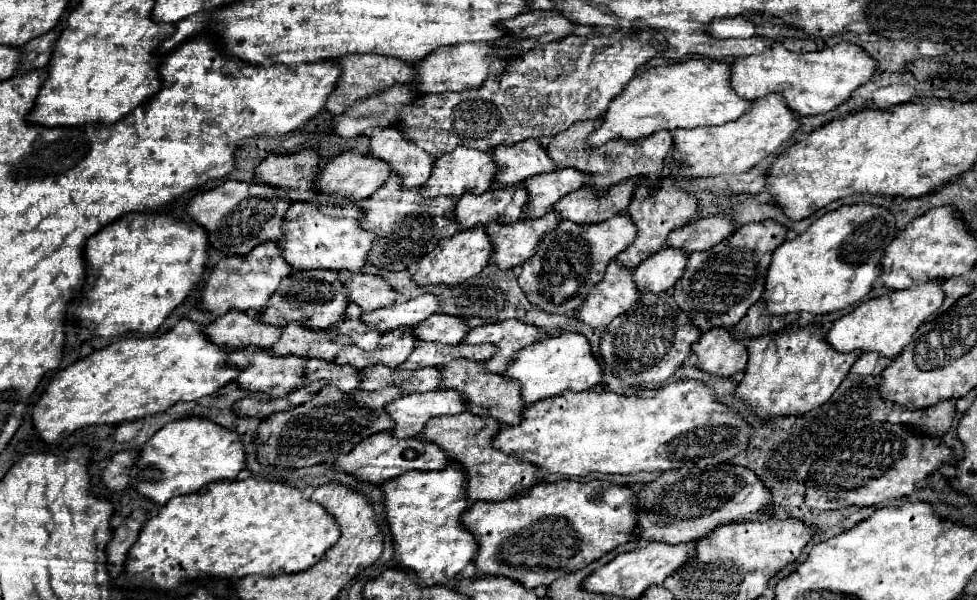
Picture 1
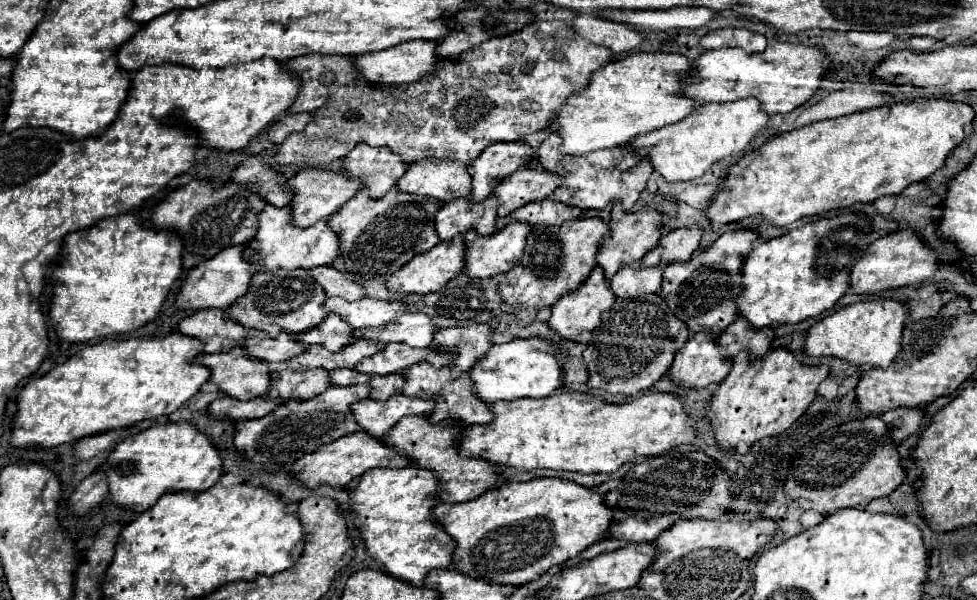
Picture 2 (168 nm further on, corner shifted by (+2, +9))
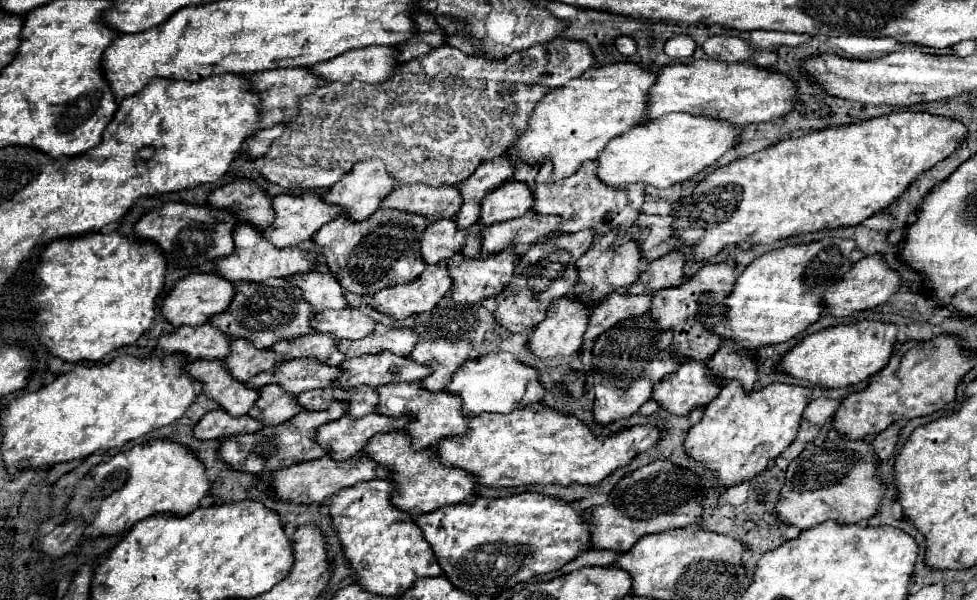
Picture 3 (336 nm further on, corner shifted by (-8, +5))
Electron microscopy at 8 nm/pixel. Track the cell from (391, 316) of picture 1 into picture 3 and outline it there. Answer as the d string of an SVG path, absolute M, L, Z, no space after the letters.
M326 310L314 312L314 330L334 336L334 340L360 340L374 330L376 322L360 310Z

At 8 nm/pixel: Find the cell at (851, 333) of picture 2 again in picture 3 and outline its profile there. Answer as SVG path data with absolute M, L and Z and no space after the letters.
M854 322L854 324L840 324L834 328L820 330L816 334L806 336L800 344L796 344L786 356L780 358L776 370L806 380L812 386L820 388L846 388L858 382L868 380L872 374L882 370L892 356L892 348L896 342L898 328L894 324L882 322Z

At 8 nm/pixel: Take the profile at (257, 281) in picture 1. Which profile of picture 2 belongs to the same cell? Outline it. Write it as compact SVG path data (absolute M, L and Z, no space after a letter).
M224 248L224 252L218 252L216 256L202 260L198 266L194 266L188 272L184 286L180 288L180 294L176 298L176 306L188 312L202 308L226 310L240 296L244 296L244 292L248 292L248 284L252 282L252 276L256 272L258 268L250 260L244 260L244 248Z

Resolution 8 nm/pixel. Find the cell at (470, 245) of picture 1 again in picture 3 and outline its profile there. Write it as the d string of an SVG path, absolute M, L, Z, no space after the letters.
M446 262L426 266L418 280L410 284L396 284L376 292L370 298L370 306L394 320L404 320L414 314L432 310L440 298L450 290L452 280L448 276Z

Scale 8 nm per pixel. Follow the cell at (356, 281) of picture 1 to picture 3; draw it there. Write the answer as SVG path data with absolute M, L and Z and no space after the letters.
M306 272L306 274L294 274L286 278L290 284L298 286L306 298L306 302L314 310L326 310L326 308L346 308L346 298L342 288L338 286L338 280L328 272Z

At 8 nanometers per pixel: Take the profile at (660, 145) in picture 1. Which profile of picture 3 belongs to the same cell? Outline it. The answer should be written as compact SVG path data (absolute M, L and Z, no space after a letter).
M546 162L536 176L532 196L534 196L534 206L532 210L536 214L556 214L562 218L562 232L574 234L578 230L592 230L596 238L604 236L610 230L618 230L618 238L614 244L620 244L628 238L628 228L634 224L634 220L640 214L642 202L644 202L644 186L622 186L622 188L610 188L604 186L598 176L596 176L596 164L586 162L580 166L580 170L564 180L558 180L554 184L546 184L552 174L552 164Z

